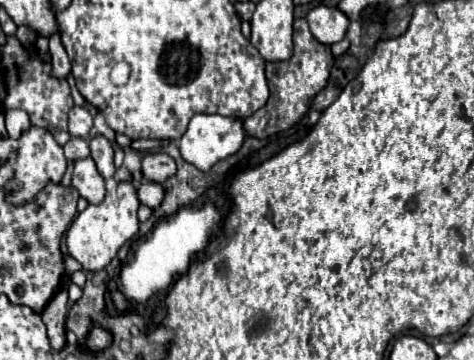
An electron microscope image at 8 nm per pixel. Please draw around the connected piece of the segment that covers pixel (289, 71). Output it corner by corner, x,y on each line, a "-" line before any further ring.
296,19
294,21
294,55
288,61
266,63
270,97
262,109
258,109
254,115
244,119
246,133
258,139
264,139
272,133
286,131
294,123
298,123
304,117
304,113
310,109
312,99
326,87
332,63
334,63
334,57
330,53
330,47
316,41
316,37
308,29
306,19

